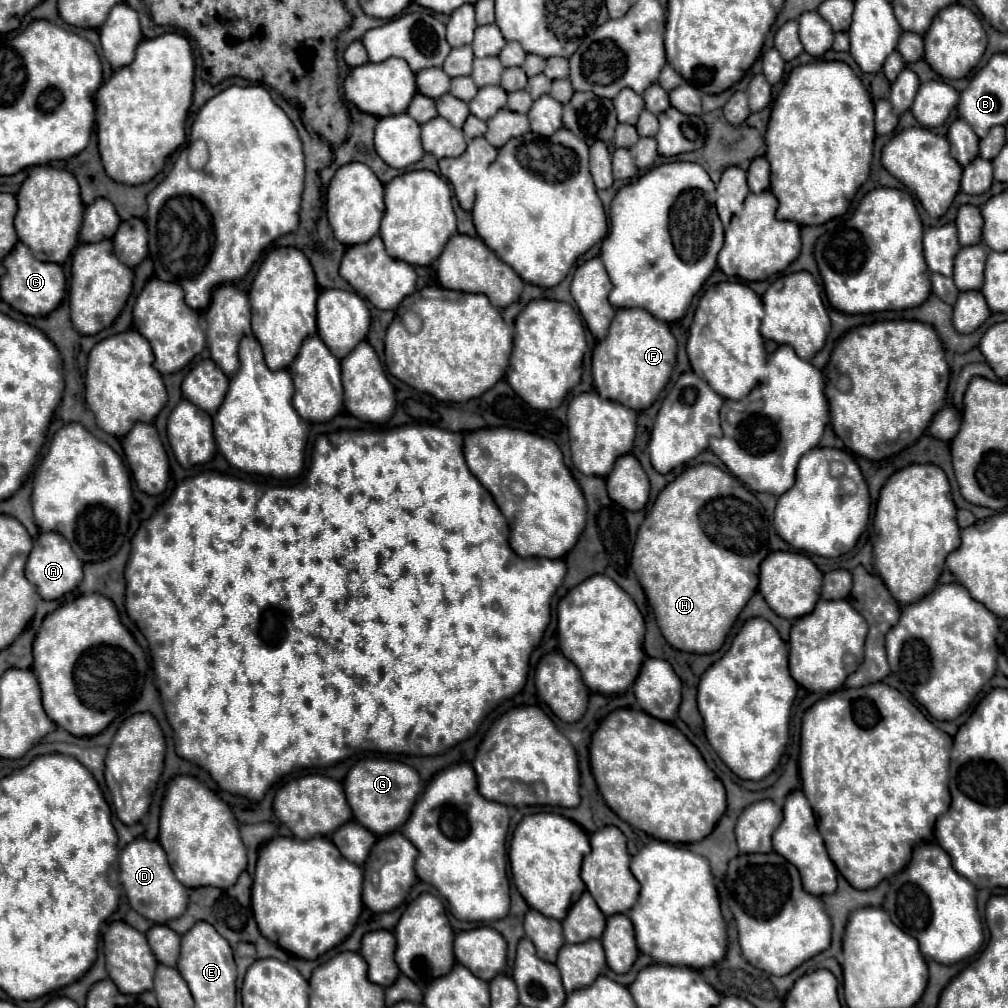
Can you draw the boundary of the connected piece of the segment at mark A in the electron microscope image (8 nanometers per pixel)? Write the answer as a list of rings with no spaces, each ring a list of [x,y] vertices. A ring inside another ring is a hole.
[[[42,532],[34,540],[34,548],[26,562],[26,578],[36,586],[38,594],[44,600],[58,600],[66,592],[74,590],[82,580],[82,560],[74,556],[68,540],[58,532]]]

